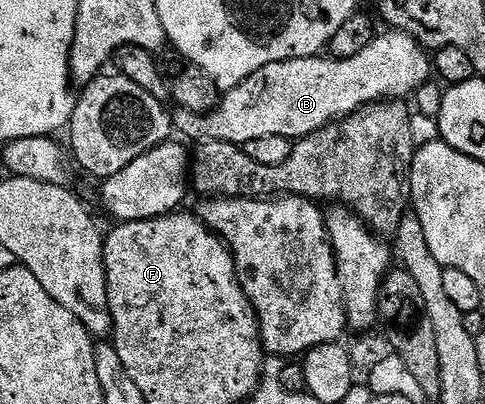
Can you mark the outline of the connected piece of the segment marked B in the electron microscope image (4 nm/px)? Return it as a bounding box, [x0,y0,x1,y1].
[172,31,430,147]

